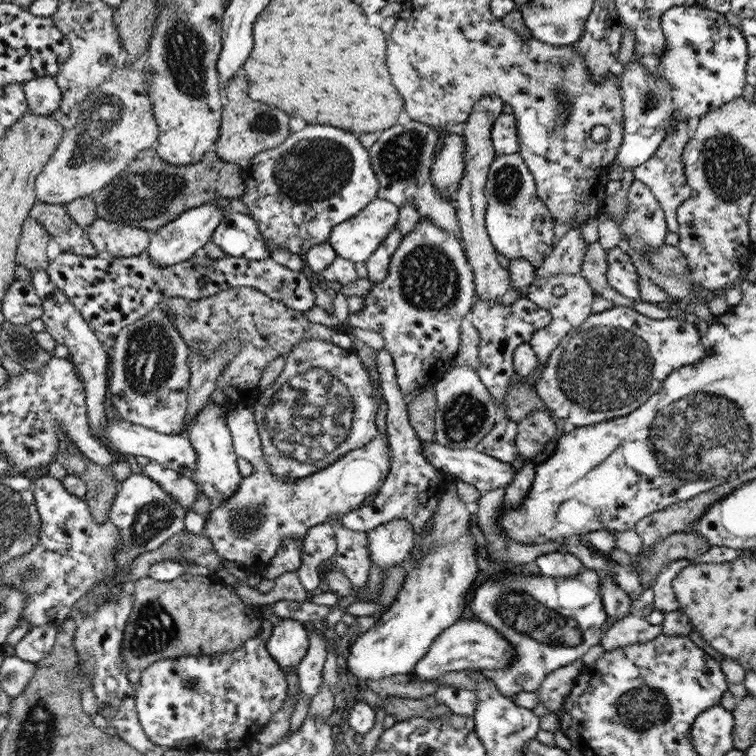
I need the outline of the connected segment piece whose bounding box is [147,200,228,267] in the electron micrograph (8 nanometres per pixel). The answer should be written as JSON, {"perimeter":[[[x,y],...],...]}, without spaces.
{"perimeter":[[[212,200],[194,209],[187,210],[186,213],[175,218],[170,224],[164,225],[156,232],[151,232],[151,242],[147,250],[153,263],[161,267],[172,266],[190,259],[194,254],[199,254],[204,245],[211,241],[211,236],[227,213],[220,208],[216,200]]]}

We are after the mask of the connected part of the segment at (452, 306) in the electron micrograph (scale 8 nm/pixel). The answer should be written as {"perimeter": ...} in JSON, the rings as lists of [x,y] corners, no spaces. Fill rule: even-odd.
{"perimeter":[[[421,218],[419,223],[416,224],[416,228],[414,228],[406,238],[403,238],[398,249],[392,254],[386,278],[384,278],[382,282],[373,283],[368,294],[364,296],[363,309],[359,313],[350,314],[349,325],[353,328],[373,330],[384,337],[384,349],[391,354],[395,366],[395,378],[393,383],[400,387],[401,393],[405,398],[412,399],[412,396],[414,396],[413,392],[416,389],[430,387],[433,383],[437,382],[445,372],[447,364],[453,362],[457,350],[459,349],[461,339],[460,323],[465,316],[470,315],[474,302],[475,284],[473,283],[473,269],[469,265],[467,256],[465,255],[465,250],[461,244],[461,238],[454,236],[454,234],[448,234],[446,230],[440,230],[439,226],[436,226],[431,220]]]}

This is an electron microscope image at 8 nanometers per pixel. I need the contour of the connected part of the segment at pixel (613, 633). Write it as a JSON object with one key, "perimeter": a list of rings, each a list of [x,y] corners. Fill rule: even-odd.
{"perimeter":[[[631,614],[624,620],[617,621],[610,630],[604,632],[601,646],[605,651],[612,651],[628,645],[646,643],[662,634],[662,624],[652,626],[644,616]]]}

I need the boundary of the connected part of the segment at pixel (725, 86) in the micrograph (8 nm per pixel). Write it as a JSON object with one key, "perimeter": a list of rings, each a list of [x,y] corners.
{"perimeter":[[[673,6],[670,10],[664,11],[661,18],[661,29],[663,30],[666,44],[665,51],[661,56],[659,62],[659,73],[647,73],[647,68],[641,65],[641,62],[636,59],[636,54],[634,59],[628,61],[623,66],[619,66],[617,78],[620,95],[622,95],[622,101],[624,101],[624,106],[622,106],[622,111],[624,111],[624,118],[622,120],[623,132],[623,142],[618,149],[617,156],[620,166],[626,169],[634,169],[641,166],[644,162],[647,162],[658,150],[660,144],[666,139],[666,133],[668,133],[668,127],[672,127],[674,123],[680,123],[681,121],[690,121],[692,118],[704,117],[710,111],[720,109],[720,106],[734,101],[734,99],[742,97],[742,91],[744,90],[744,85],[747,83],[745,79],[745,66],[747,65],[748,51],[747,51],[747,40],[744,35],[740,32],[738,27],[734,27],[732,24],[728,23],[724,14],[720,14],[714,10],[710,10],[706,6]]]}

